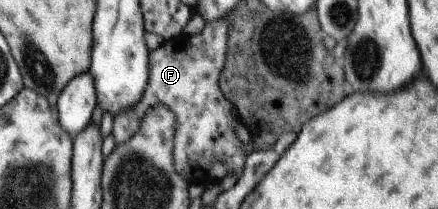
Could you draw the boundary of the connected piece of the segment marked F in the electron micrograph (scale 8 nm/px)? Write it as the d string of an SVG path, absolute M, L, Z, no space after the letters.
M226 16L222 19L206 24L203 31L197 36L174 37L171 41L163 41L154 51L149 53L149 83L141 100L127 112L120 112L113 117L112 135L115 143L119 144L129 140L137 132L141 119L156 104L166 104L175 115L175 136L173 147L173 160L176 171L186 178L189 185L211 186L220 182L227 173L234 173L239 179L245 166L245 157L242 152L243 144L236 137L235 125L238 123L234 117L233 105L224 97L219 86L221 71L225 64L228 32Z

